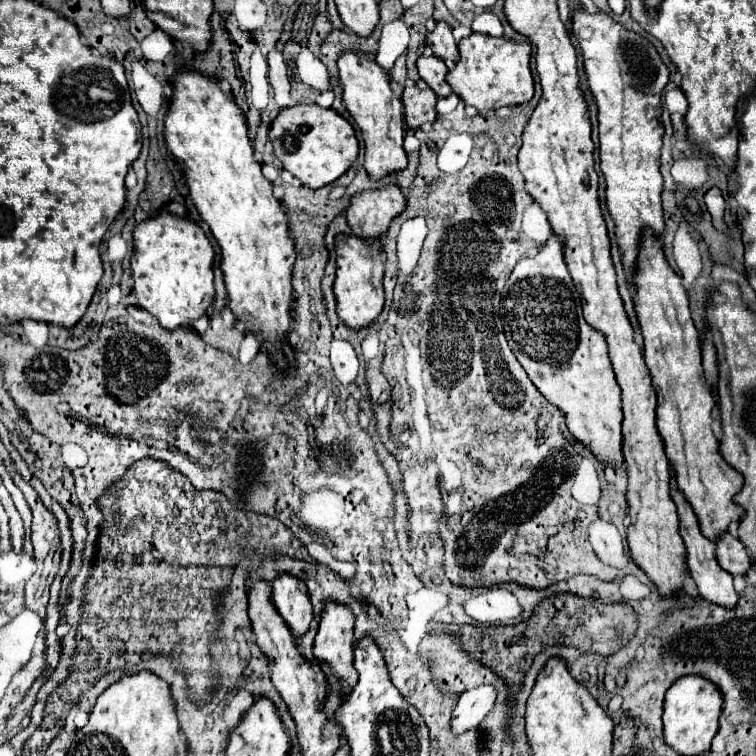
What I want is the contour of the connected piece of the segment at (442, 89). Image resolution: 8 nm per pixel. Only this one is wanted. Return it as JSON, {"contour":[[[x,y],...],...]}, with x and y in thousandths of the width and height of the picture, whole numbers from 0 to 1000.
{"contour":[[[558,73],[553,78],[553,97],[556,102],[566,110],[566,115],[582,126],[582,128],[590,128],[598,123],[595,112],[590,110],[590,97],[593,97],[593,89],[585,78],[577,78],[574,73]]]}

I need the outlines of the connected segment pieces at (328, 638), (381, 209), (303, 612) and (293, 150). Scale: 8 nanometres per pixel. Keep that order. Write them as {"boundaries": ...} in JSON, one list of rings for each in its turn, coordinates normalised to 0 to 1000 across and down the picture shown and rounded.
{"boundaries":[[[[434,792],[429,798],[429,808],[426,808],[426,816],[423,816],[423,829],[421,829],[421,837],[418,837],[418,848],[415,848],[415,869],[418,874],[434,885],[431,890],[442,898],[455,898],[455,909],[452,914],[460,919],[466,914],[466,909],[471,906],[474,901],[474,893],[471,893],[471,885],[468,885],[468,811],[460,800],[455,798],[447,798],[447,795],[439,795]]],[[[508,245],[503,250],[466,258],[458,290],[474,313],[505,313],[516,292],[537,276],[534,255],[526,245]]],[[[381,758],[368,761],[360,769],[360,795],[389,840],[407,835],[415,813],[410,787],[399,766],[392,766],[392,761]]],[[[415,136],[373,144],[360,160],[354,181],[373,221],[410,250],[423,250],[442,242],[474,208],[474,187],[466,165],[442,144],[429,144]]]]}

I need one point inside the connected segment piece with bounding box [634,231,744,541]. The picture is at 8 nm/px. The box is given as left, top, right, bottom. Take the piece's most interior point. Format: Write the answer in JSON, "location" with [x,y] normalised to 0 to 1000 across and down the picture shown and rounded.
{"location":[889,464]}

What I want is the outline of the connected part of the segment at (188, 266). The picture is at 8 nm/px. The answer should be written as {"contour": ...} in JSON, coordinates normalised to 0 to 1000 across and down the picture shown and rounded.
{"contour":[[[214,279],[206,287],[180,295],[175,313],[177,390],[185,406],[198,411],[220,435],[251,433],[283,398],[283,329],[267,300],[249,287]]]}

